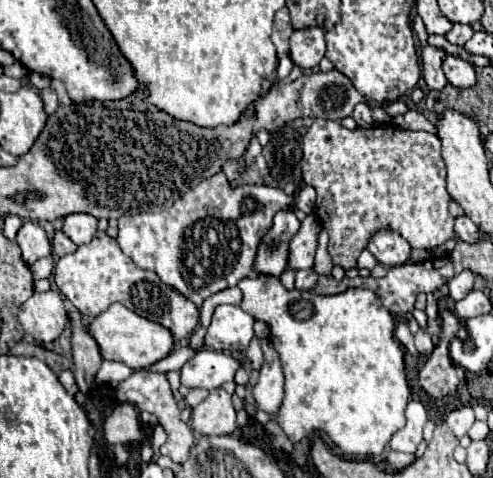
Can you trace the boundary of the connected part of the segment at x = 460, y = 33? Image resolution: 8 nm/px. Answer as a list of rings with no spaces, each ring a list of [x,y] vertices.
[[[454,24],[454,28],[446,34],[446,38],[448,38],[452,44],[464,44],[464,42],[468,42],[472,36],[474,36],[474,30],[472,30],[472,26],[466,26],[466,24]]]

